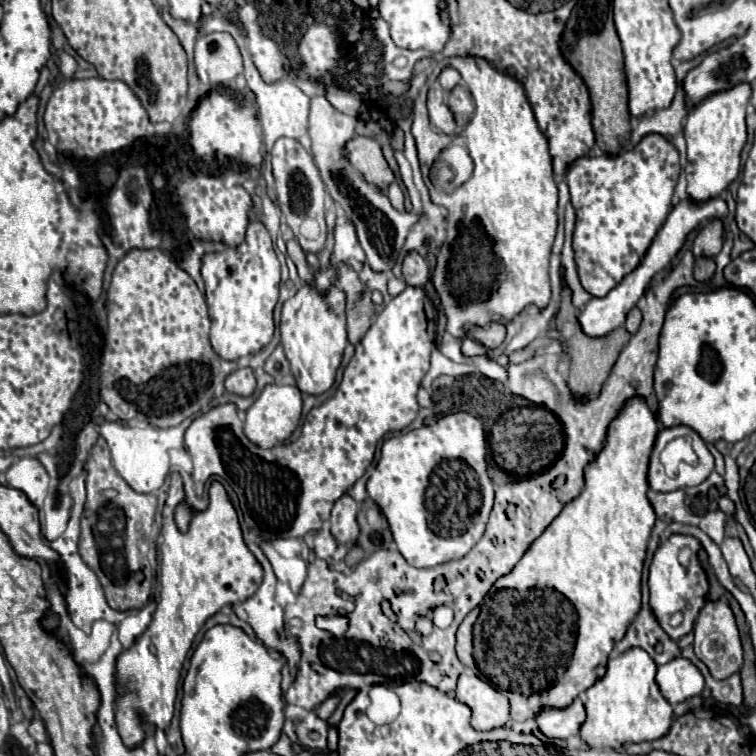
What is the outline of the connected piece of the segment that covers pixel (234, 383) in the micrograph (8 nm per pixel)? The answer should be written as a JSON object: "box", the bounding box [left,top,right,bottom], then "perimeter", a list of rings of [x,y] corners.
{"box":[225,368,255,396],"perimeter":[[[239,368],[225,380],[225,390],[237,396],[251,396],[255,390],[255,376],[251,368]]]}

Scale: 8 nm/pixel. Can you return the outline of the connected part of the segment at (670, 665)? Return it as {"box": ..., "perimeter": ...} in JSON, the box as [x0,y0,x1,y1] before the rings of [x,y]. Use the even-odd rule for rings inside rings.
{"box":[657,656,705,706],"perimeter":[[[679,656],[657,668],[657,686],[671,706],[699,696],[705,688],[705,678],[699,668],[687,658]]]}

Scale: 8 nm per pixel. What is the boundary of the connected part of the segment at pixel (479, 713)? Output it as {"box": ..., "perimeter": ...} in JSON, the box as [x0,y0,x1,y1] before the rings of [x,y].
{"box":[457,672,509,730],"perimeter":[[[473,672],[459,676],[457,700],[471,708],[471,726],[475,730],[493,730],[509,720],[509,700]]]}

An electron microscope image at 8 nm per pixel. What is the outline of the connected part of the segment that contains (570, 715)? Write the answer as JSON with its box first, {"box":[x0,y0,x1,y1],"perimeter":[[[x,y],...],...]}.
{"box":[537,698,585,738],"perimeter":[[[575,698],[563,710],[541,710],[537,716],[539,730],[549,738],[577,736],[583,722],[585,722],[585,706],[581,698]]]}

